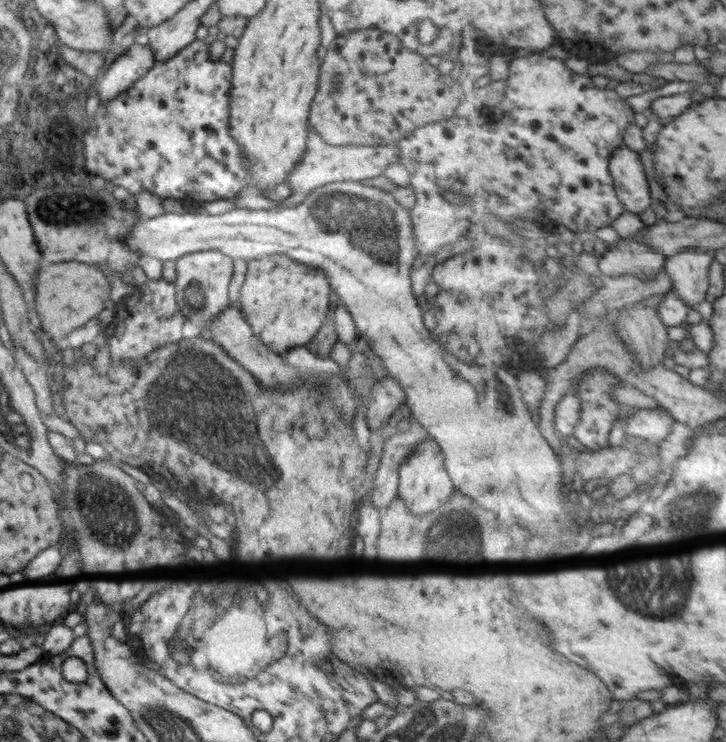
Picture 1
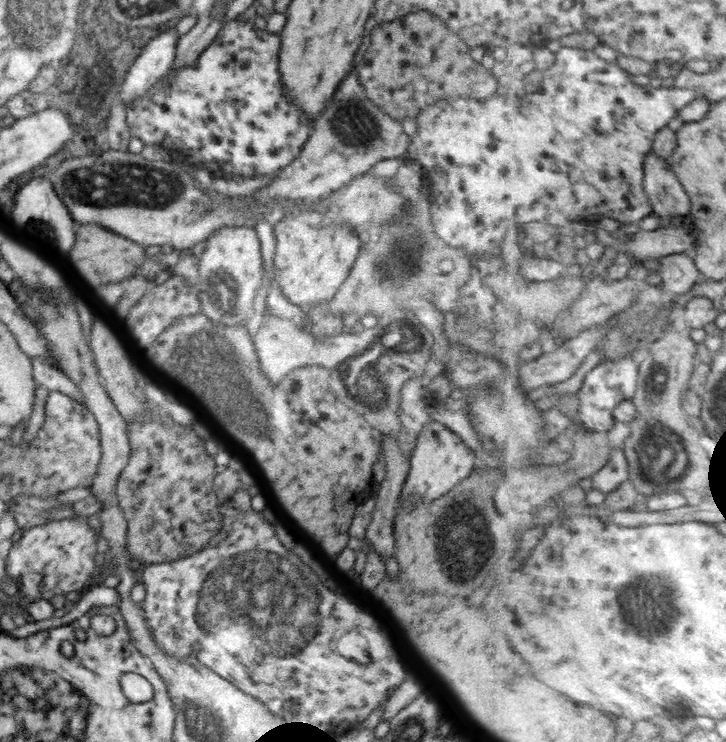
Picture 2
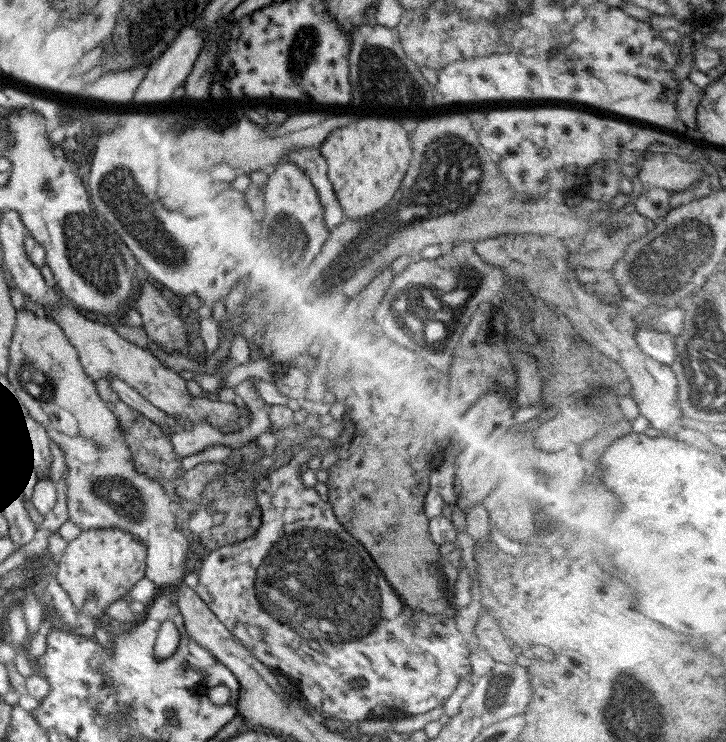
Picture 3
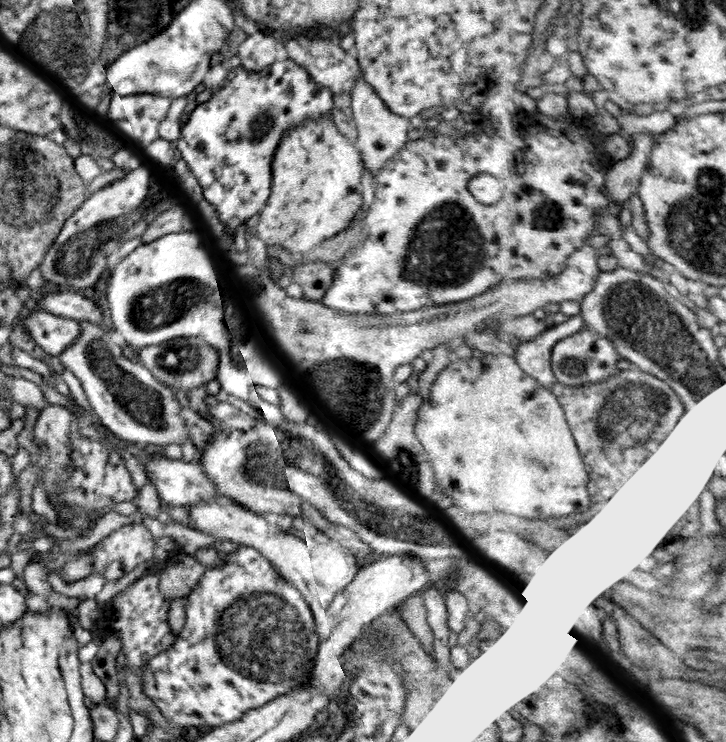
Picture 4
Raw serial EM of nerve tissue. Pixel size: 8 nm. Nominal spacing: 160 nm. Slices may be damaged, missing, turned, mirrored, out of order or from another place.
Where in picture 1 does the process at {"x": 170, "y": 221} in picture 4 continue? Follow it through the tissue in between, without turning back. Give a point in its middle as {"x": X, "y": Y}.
{"x": 67, "y": 296}

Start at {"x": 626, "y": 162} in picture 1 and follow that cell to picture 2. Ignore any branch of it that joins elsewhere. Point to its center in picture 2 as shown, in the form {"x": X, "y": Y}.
{"x": 669, "y": 198}

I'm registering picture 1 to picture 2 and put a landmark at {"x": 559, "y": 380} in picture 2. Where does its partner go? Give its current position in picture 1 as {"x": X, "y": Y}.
{"x": 541, "y": 396}

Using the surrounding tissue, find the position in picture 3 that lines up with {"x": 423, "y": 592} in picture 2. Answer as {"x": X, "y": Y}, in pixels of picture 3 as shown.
{"x": 510, "y": 530}

